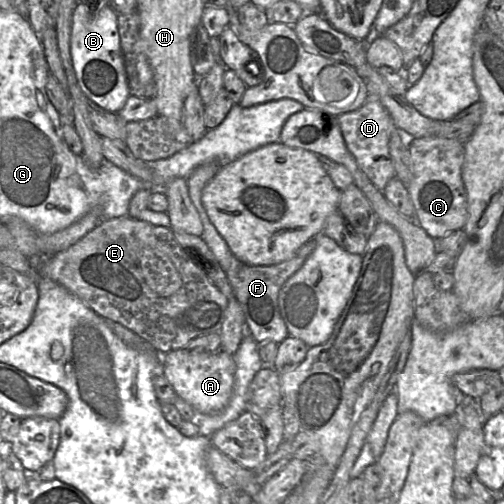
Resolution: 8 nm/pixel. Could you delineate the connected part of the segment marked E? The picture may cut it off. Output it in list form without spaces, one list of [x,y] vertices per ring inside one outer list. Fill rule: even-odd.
[[[138,190],[132,197],[128,209],[128,215],[116,217],[108,220],[103,220],[97,227],[88,232],[76,243],[71,245],[66,250],[60,251],[49,258],[45,258],[45,262],[40,268],[42,276],[46,276],[65,287],[68,291],[76,295],[92,310],[104,319],[113,320],[130,329],[138,336],[147,341],[154,350],[158,353],[166,354],[170,351],[184,348],[191,340],[208,334],[220,333],[223,321],[225,319],[225,311],[228,306],[228,298],[209,280],[205,271],[195,263],[177,243],[172,229],[156,226],[147,221],[138,219],[139,214],[149,209],[149,201],[151,190]]]

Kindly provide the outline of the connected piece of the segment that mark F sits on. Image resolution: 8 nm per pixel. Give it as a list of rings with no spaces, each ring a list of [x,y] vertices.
[[[311,238],[289,260],[268,266],[247,265],[233,256],[229,268],[225,271],[226,277],[245,314],[249,333],[257,343],[273,341],[279,344],[288,337],[288,329],[278,305],[279,292],[285,282],[302,267],[315,247],[316,238]]]

